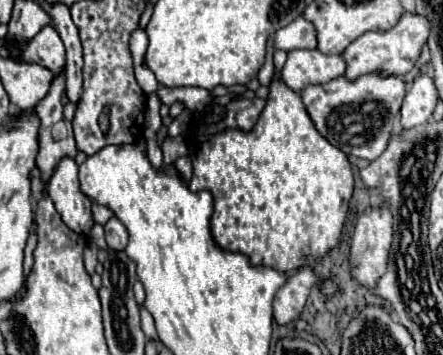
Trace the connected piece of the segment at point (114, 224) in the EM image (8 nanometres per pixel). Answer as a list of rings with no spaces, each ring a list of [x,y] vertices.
[[[111,217],[105,223],[105,239],[107,239],[109,249],[113,249],[113,251],[123,251],[127,247],[129,233],[127,233],[125,225],[117,217]]]

